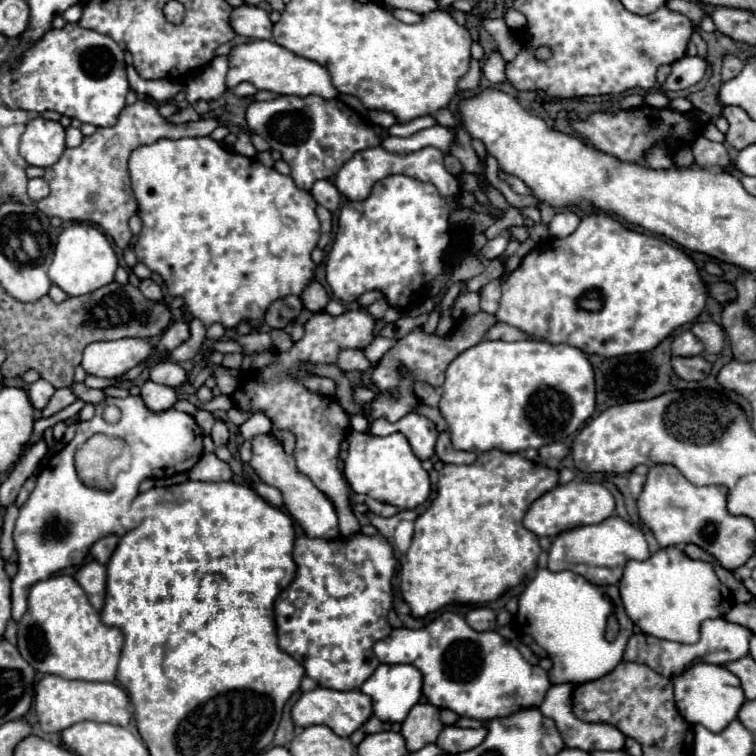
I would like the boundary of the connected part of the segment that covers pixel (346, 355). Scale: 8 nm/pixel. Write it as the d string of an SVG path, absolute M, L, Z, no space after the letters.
M342 350L338 356L338 368L342 368L344 372L365 372L372 367L372 363L364 358L364 354L360 350Z

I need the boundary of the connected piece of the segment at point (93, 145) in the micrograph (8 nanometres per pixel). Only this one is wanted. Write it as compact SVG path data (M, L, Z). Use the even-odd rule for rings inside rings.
M136 100L120 112L118 124L112 128L98 128L92 136L84 136L78 148L66 148L62 158L46 168L44 180L50 184L50 196L36 202L38 210L46 216L58 216L62 220L94 222L112 236L120 248L128 248L132 232L128 228L130 216L138 210L136 198L130 188L128 158L132 150L154 144L160 138L184 138L184 136L208 136L218 122L214 118L204 118L198 122L172 124L160 116L158 108L148 100Z

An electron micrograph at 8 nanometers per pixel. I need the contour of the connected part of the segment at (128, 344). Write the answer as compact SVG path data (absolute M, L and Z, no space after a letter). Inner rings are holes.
M122 338L92 342L84 348L82 366L100 378L118 378L152 354L152 344L144 338Z

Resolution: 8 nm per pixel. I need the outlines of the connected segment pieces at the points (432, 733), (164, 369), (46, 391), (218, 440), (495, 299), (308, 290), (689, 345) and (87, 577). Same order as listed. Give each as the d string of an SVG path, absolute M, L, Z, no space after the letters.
M416 704L402 722L402 736L408 752L416 752L426 744L436 742L444 724L440 722L440 708L432 704Z
M162 360L150 368L150 380L176 388L182 382L186 382L186 372L176 362Z
M36 380L28 390L28 398L30 398L32 406L38 410L42 410L48 404L52 394L54 394L54 386L50 382L44 382L44 380Z
M216 422L214 428L212 428L212 434L210 434L210 436L212 436L212 440L214 440L216 446L226 446L226 444L228 444L228 438L230 438L230 430L228 430L226 424Z
M490 282L480 290L482 296L482 312L486 314L494 314L498 310L498 302L500 302L500 282Z
M312 280L312 282L304 288L304 294L300 294L300 300L302 300L304 308L326 308L326 304L328 304L330 298L328 298L326 288L324 288L320 282Z
M680 332L672 340L672 356L698 356L704 352L704 344L690 332Z
M92 560L92 562L84 564L76 572L74 578L86 590L86 594L90 598L90 604L100 612L102 606L104 606L104 598L106 598L106 566Z

